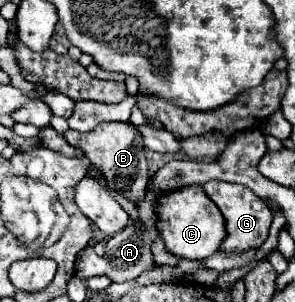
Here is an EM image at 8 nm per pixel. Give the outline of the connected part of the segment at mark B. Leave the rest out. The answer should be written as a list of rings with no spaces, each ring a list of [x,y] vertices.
[[[104,122],[100,126],[96,126],[90,132],[76,132],[76,130],[68,130],[64,134],[64,138],[68,140],[68,144],[80,148],[90,164],[102,172],[106,184],[108,182],[124,182],[122,194],[124,198],[132,200],[134,204],[140,202],[148,190],[148,166],[146,166],[146,158],[144,158],[144,144],[142,144],[142,136],[138,134],[138,130],[126,122]]]

